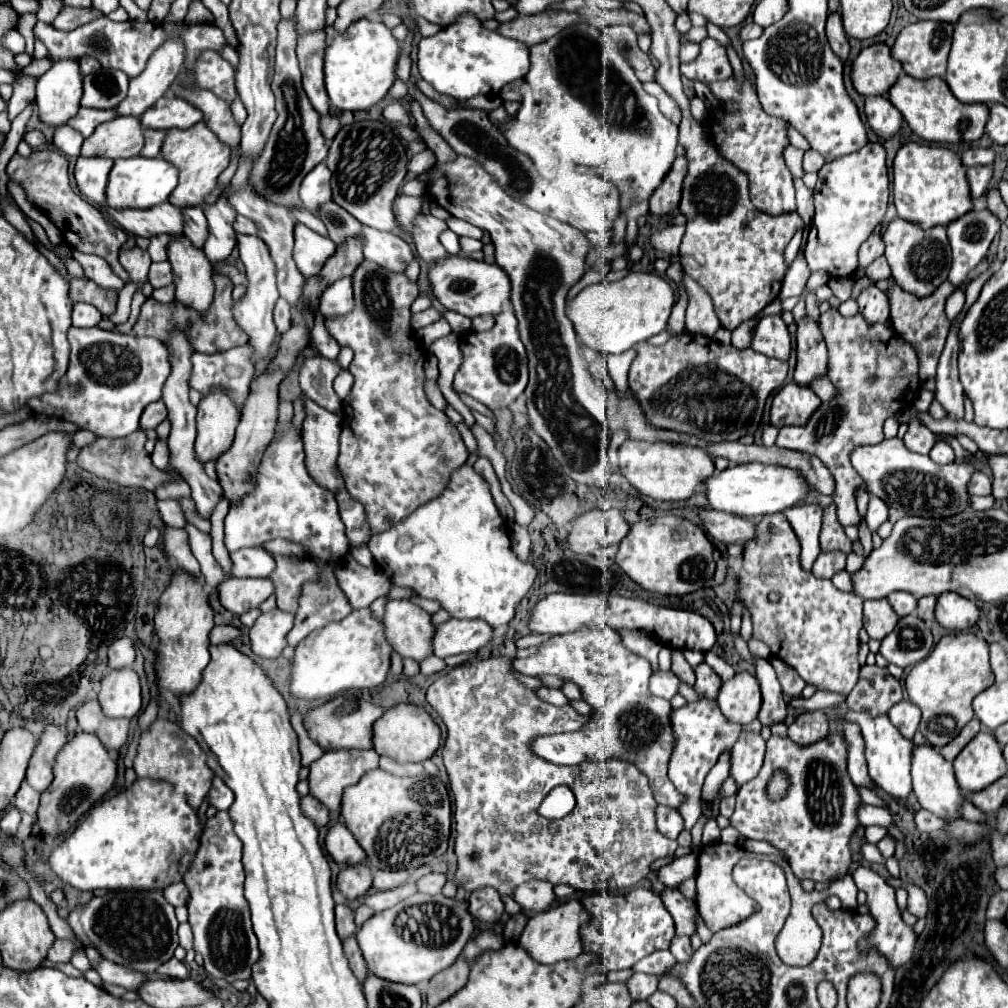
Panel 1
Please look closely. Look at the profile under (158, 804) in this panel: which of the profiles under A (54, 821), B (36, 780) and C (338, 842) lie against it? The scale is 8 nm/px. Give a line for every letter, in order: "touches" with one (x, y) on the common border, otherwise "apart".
A: touches (82, 818)
B: apart
C: apart

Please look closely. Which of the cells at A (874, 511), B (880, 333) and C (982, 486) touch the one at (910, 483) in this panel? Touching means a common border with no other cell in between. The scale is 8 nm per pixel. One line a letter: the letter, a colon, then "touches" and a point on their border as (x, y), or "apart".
A: touches (883, 501)
B: touches (851, 463)
C: touches (968, 484)

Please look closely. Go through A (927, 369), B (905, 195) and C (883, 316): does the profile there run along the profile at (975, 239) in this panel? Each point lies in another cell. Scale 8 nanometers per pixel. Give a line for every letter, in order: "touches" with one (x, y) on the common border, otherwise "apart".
A: touches (951, 283)
B: touches (960, 216)
C: apart

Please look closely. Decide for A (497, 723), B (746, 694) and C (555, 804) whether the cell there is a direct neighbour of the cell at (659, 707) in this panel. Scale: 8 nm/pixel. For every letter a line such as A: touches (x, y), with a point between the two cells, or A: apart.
A: touches (590, 759)
B: apart
C: apart

